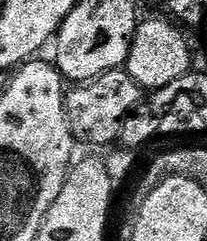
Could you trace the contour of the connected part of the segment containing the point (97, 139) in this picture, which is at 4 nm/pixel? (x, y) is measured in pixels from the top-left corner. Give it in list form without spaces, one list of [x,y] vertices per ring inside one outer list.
[[[126,69],[107,71],[88,83],[77,83],[67,88],[66,121],[72,130],[73,140],[88,147],[108,147],[119,140],[124,122],[137,110],[142,89]]]

